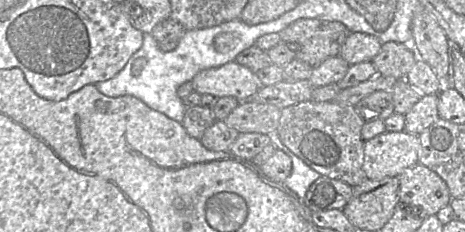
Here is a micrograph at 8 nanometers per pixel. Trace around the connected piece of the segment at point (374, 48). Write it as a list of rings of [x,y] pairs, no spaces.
[[[350,32],[338,56],[349,65],[371,62],[379,53],[381,46],[380,40],[372,35],[363,32]]]

